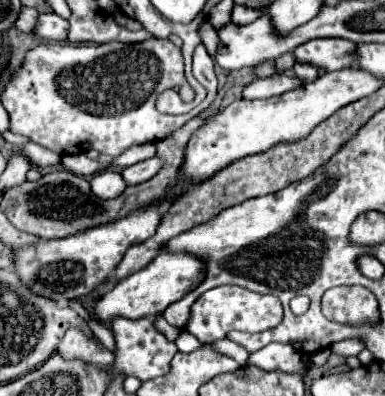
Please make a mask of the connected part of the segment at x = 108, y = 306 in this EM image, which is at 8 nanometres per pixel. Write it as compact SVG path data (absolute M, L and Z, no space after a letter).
M160 252L146 268L120 280L108 294L104 294L94 306L94 316L102 322L110 322L110 318L116 316L132 320L154 316L166 310L172 302L184 298L188 292L196 290L204 278L206 278L206 262L202 258L186 252Z

